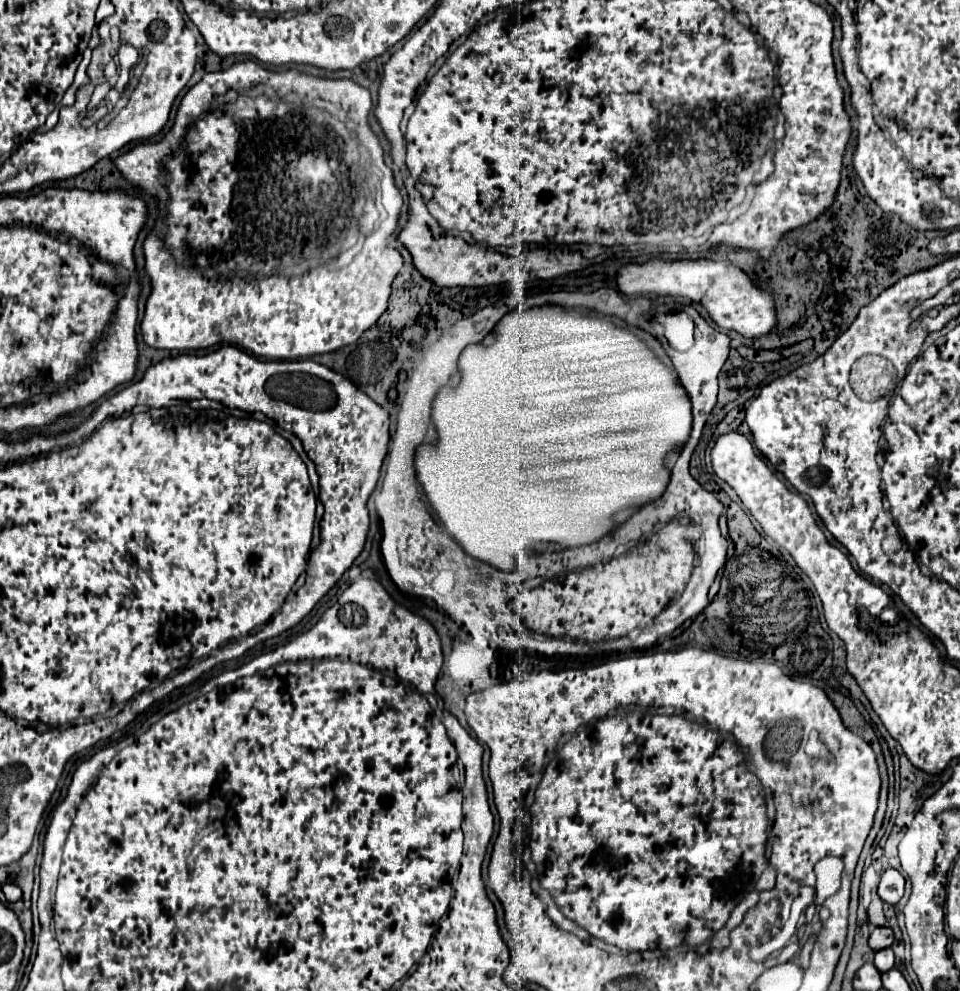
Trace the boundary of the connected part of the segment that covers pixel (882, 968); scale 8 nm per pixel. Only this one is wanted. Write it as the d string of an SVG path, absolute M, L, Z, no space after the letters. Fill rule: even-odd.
M888 947L888 949L878 951L878 953L876 953L876 959L874 959L874 965L876 965L876 969L878 969L880 973L890 971L890 969L894 967L894 953L892 953L892 949Z

